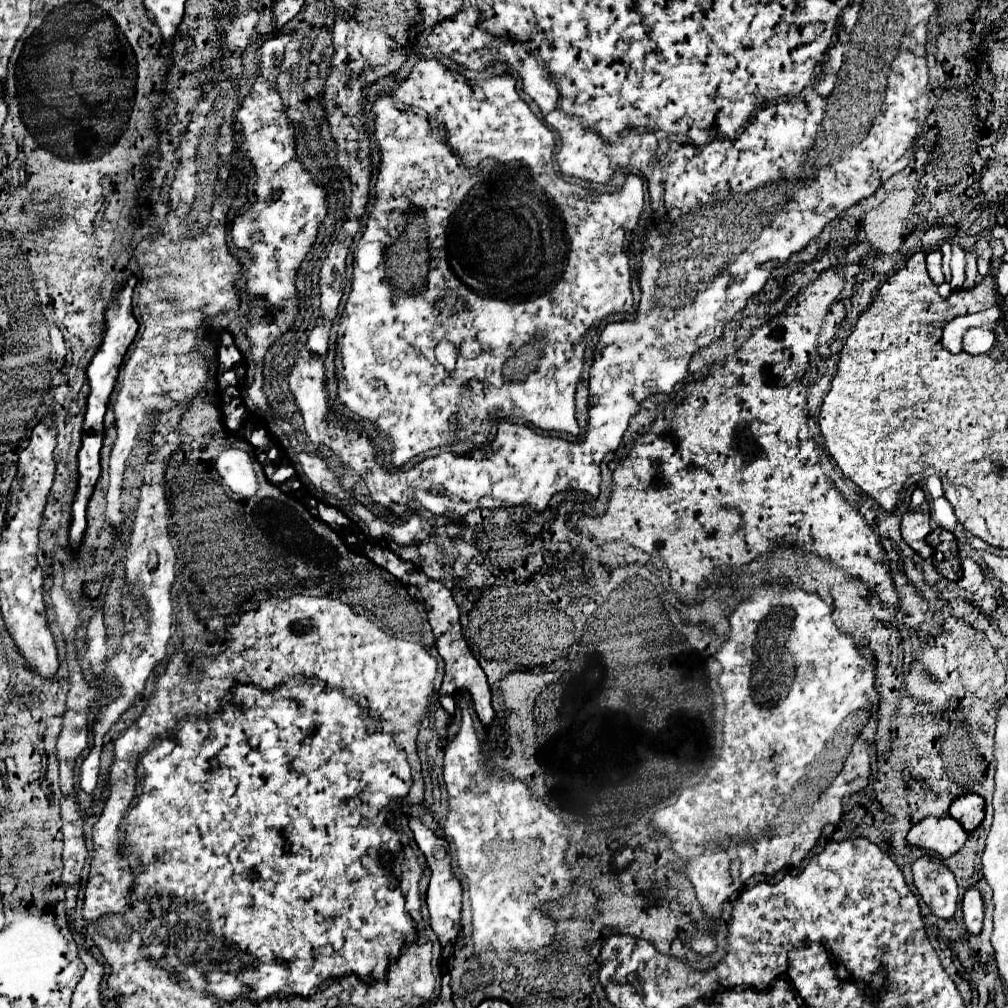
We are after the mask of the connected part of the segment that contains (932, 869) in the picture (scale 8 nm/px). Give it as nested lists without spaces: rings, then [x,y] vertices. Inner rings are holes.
[[[929,853],[919,857],[911,869],[915,887],[931,913],[941,919],[951,919],[957,909],[957,881],[951,869]]]

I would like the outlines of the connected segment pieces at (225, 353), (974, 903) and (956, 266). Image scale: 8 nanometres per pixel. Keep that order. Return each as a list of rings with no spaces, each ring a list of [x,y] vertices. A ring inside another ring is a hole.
[[[223,333],[221,335],[221,341],[219,341],[219,357],[221,357],[221,365],[233,365],[237,361],[243,361],[243,355],[239,353],[239,349],[235,347],[235,341],[229,333]]]
[[[975,887],[967,889],[967,893],[963,897],[963,917],[965,917],[965,927],[969,933],[973,933],[973,935],[981,933],[983,911],[985,911],[985,905],[983,905],[981,891]]]
[[[951,245],[951,287],[961,289],[965,281],[965,253],[959,245]]]

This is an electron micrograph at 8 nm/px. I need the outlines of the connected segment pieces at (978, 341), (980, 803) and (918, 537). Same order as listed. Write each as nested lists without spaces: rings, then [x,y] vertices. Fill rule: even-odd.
[[[969,329],[963,337],[963,349],[971,355],[981,355],[993,349],[995,335],[991,329]]]
[[[969,793],[969,795],[961,795],[953,801],[951,809],[949,809],[951,817],[959,819],[963,829],[969,833],[973,831],[977,825],[981,825],[983,815],[985,815],[985,799],[981,795]]]
[[[915,489],[913,497],[911,497],[911,505],[909,505],[907,513],[903,515],[901,535],[903,535],[905,543],[911,549],[915,549],[923,559],[933,555],[933,549],[925,541],[929,531],[931,531],[931,527],[929,527],[929,503],[925,499],[923,489]]]

